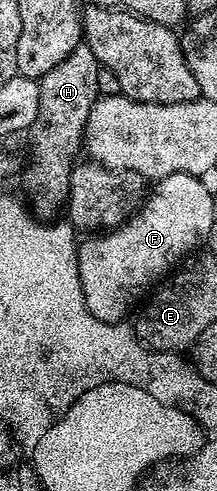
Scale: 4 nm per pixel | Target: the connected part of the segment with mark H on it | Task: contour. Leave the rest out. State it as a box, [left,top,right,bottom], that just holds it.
[19,42,101,217]

